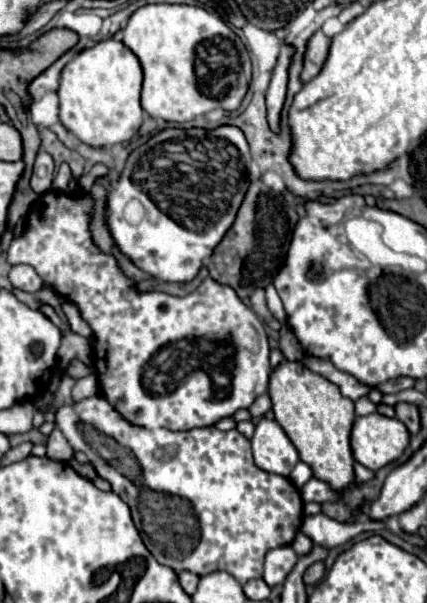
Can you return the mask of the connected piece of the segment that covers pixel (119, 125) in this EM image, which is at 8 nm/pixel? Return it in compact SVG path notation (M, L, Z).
M107 38L85 48L63 68L61 74L61 124L81 142L95 148L127 142L143 124L143 108L139 104L141 80L141 64L123 42Z

